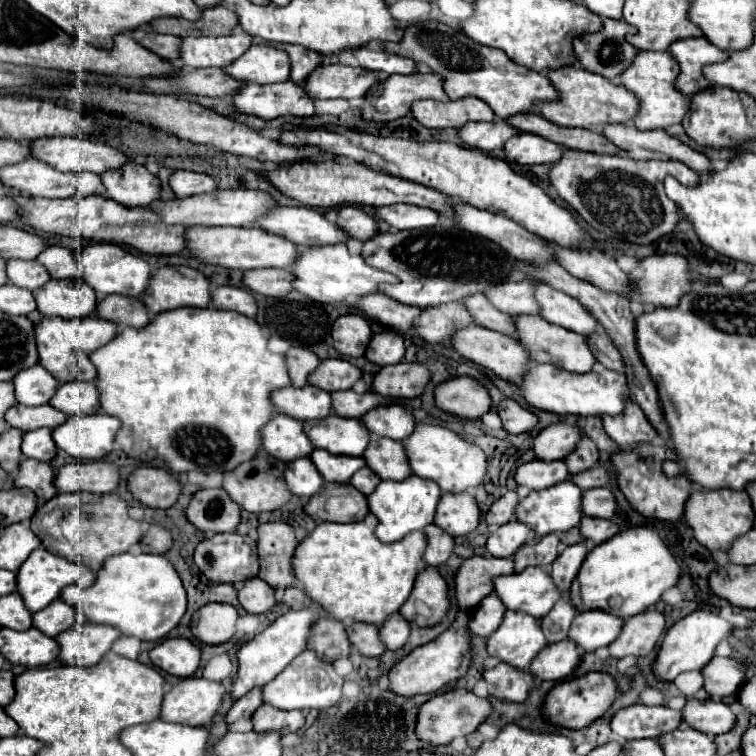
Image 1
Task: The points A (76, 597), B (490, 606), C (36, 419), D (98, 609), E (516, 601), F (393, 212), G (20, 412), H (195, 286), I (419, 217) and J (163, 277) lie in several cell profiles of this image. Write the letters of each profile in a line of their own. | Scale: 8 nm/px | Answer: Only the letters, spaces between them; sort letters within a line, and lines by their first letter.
A D
B
C G
E
F I
H J

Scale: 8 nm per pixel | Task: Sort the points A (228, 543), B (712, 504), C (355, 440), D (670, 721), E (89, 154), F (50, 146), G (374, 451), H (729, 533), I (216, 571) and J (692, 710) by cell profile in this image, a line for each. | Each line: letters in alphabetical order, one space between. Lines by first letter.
A I
B H
C
D
E F
G
J

